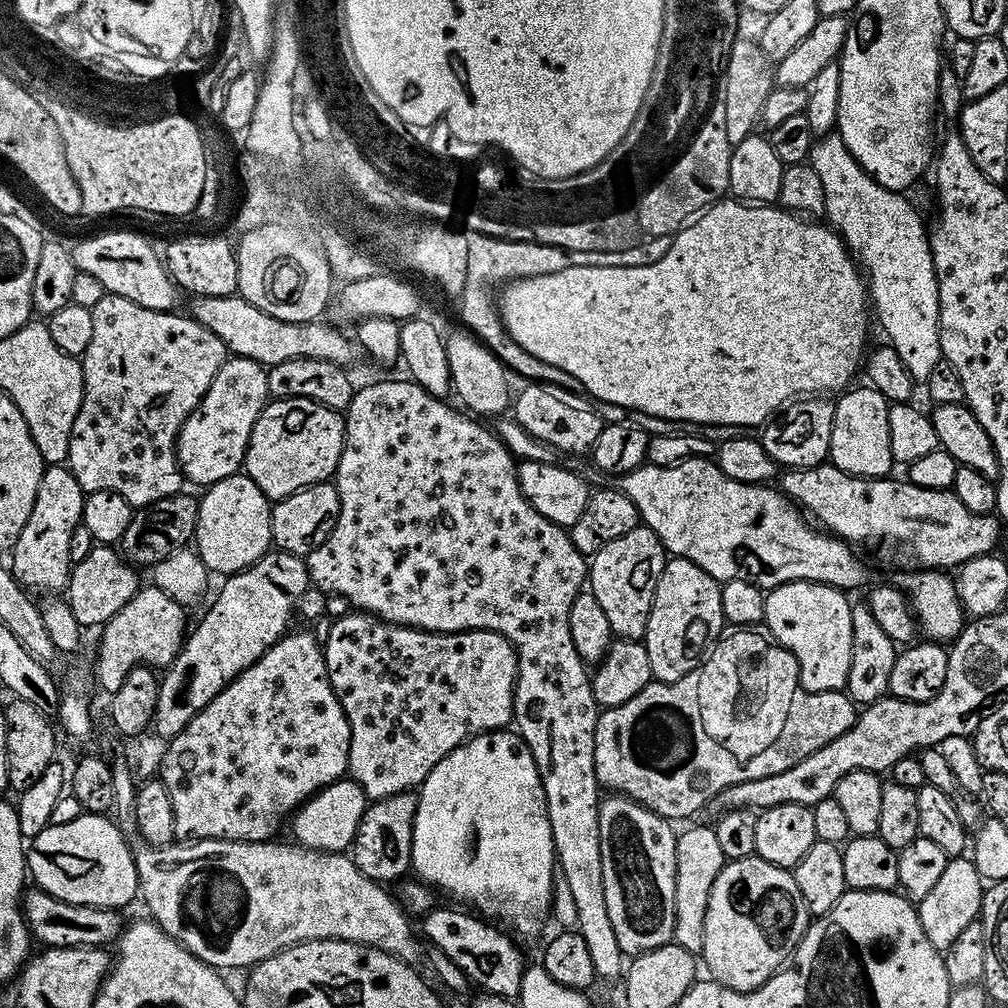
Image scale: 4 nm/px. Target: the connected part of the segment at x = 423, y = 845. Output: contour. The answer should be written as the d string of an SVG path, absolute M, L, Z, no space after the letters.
M497 730L473 736L430 770L418 789L412 835L411 871L417 872L421 881L460 900L469 900L481 908L485 917L501 916L522 935L532 936L536 932L536 916L543 912L545 915L552 903L552 872L556 867L540 771L526 742L515 731Z

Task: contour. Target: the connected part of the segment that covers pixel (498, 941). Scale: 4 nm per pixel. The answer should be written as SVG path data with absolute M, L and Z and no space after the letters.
M436 906L423 917L422 921L424 921L425 932L423 932L423 935L426 937L426 940L426 935L428 935L429 941L427 940L427 943L433 948L442 950L442 954L446 954L446 958L450 958L450 962L454 962L454 966L458 966L468 975L469 981L475 987L477 984L477 989L493 992L495 996L519 997L520 987L524 981L526 959L524 960L523 954L520 953L519 946L502 929L495 928L492 925L495 923L489 922L479 915L476 916L471 916L468 912L459 912L456 908L441 908L441 906Z

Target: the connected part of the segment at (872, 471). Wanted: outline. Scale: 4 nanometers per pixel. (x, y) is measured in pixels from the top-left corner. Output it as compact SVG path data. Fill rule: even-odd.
M870 386L856 387L849 387L839 397L841 400L835 401L834 430L830 434L828 460L835 468L846 470L846 474L851 476L884 478L891 473L888 471L894 468L890 450L890 418L888 417L890 402Z

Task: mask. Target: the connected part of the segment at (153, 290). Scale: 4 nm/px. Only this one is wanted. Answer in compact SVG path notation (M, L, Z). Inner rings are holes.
M100 232L97 236L88 236L81 244L71 245L72 257L79 271L94 274L98 282L102 282L105 293L113 292L119 296L130 298L130 302L138 302L138 306L146 306L150 310L171 312L177 307L178 289L168 269L164 267L161 253L152 249L148 240L143 240L136 232Z

